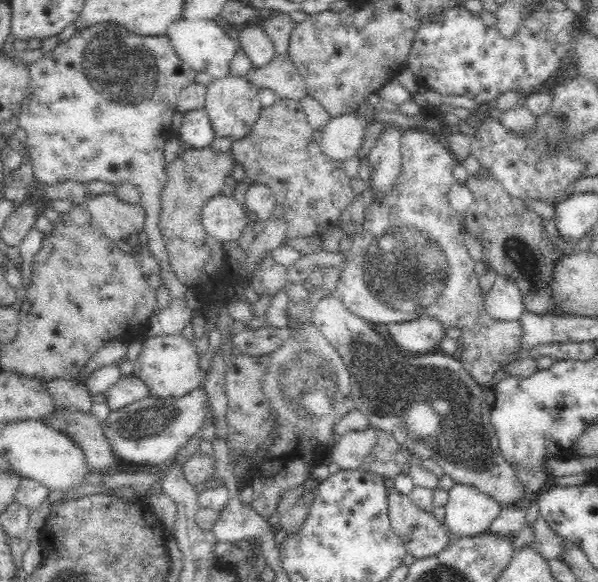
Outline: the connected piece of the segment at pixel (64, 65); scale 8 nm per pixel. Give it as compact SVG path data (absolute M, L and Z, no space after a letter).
M114 21L99 22L90 26L82 27L78 29L70 38L61 40L52 50L46 51L42 58L29 64L29 70L31 73L31 96L33 98L29 101L29 104L23 109L23 112L17 117L18 127L26 133L26 149L30 153L31 169L33 170L34 178L40 182L44 182L48 185L59 183L59 182L80 182L85 183L91 180L104 180L110 184L118 184L124 181L128 181L140 191L142 191L141 206L144 208L146 213L146 220L144 220L143 230L145 230L148 241L147 248L150 250L152 256L156 257L160 261L160 267L162 267L162 279L164 284L168 288L169 294L172 297L171 305L160 311L158 314L150 316L150 322L148 322L148 331L146 334L150 337L167 334L178 334L182 332L182 327L188 323L193 316L193 311L185 307L183 302L184 286L178 279L177 276L172 272L171 266L168 264L168 251L164 237L160 232L160 212L161 212L161 192L163 186L168 180L168 171L166 162L165 144L170 137L174 135L172 126L172 119L177 112L177 99L180 92L188 86L188 84L195 83L195 77L197 72L188 66L184 65L184 62L180 60L180 57L176 54L174 47L172 46L171 40L167 35L160 36L144 36L126 29L126 25L116 23Z

